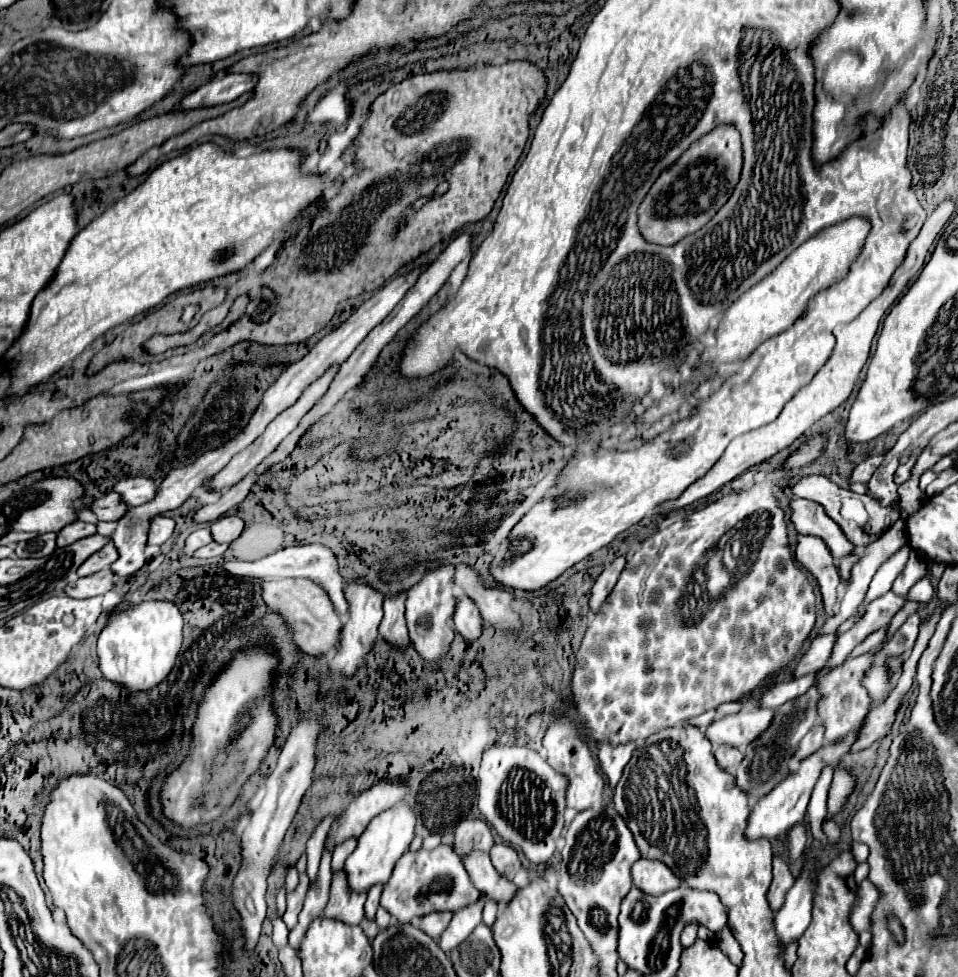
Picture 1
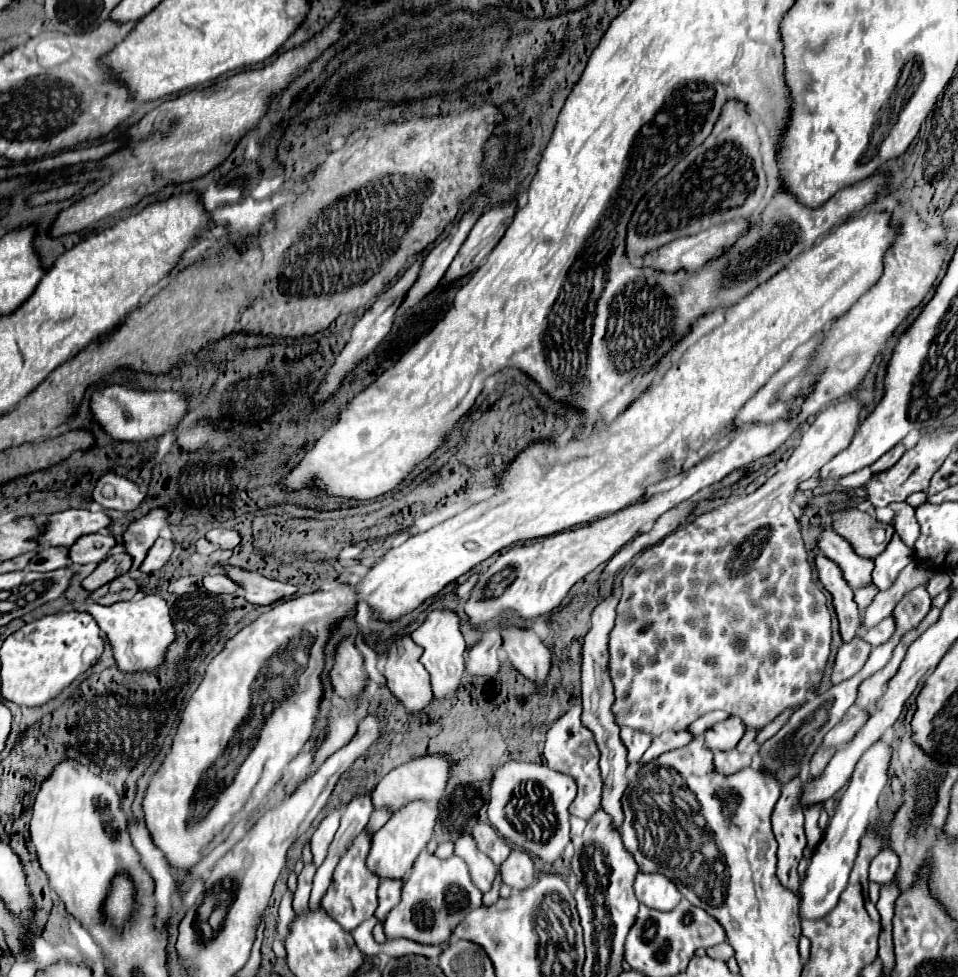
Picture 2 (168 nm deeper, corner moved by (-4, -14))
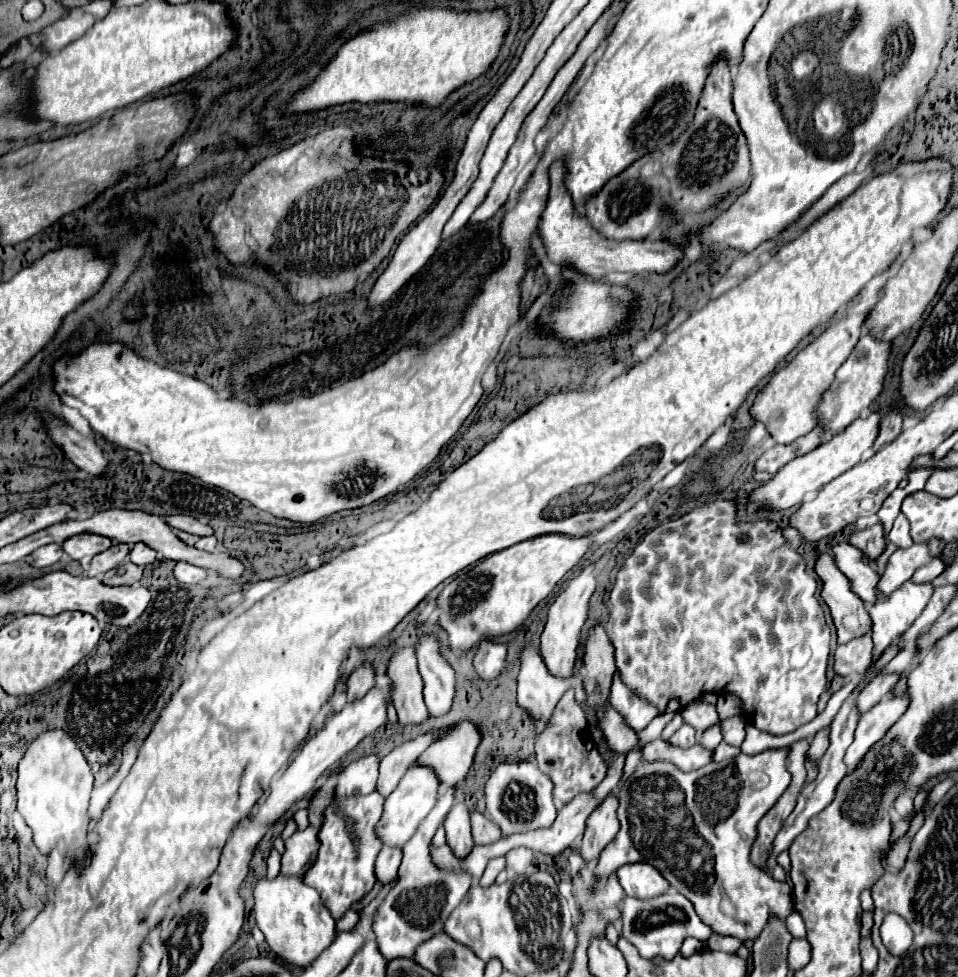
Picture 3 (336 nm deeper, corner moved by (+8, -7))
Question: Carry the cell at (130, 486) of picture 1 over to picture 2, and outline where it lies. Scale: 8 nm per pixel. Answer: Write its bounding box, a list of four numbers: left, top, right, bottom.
[92,473,146,511]

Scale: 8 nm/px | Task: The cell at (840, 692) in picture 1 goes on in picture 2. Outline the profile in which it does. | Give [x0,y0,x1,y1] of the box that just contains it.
[858,607,940,709]

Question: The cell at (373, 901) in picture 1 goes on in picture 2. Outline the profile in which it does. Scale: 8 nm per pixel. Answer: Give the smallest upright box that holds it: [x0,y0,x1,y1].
[376,879,402,921]

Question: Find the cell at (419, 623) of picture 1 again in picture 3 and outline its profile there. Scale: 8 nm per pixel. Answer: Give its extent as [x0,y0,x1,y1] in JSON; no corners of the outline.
[414,634,454,716]

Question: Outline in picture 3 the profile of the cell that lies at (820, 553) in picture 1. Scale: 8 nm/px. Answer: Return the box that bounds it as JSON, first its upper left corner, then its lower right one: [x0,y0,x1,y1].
[814,554,870,644]

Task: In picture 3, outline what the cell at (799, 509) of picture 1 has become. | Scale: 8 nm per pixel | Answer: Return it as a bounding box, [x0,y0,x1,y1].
[832,542,880,604]

